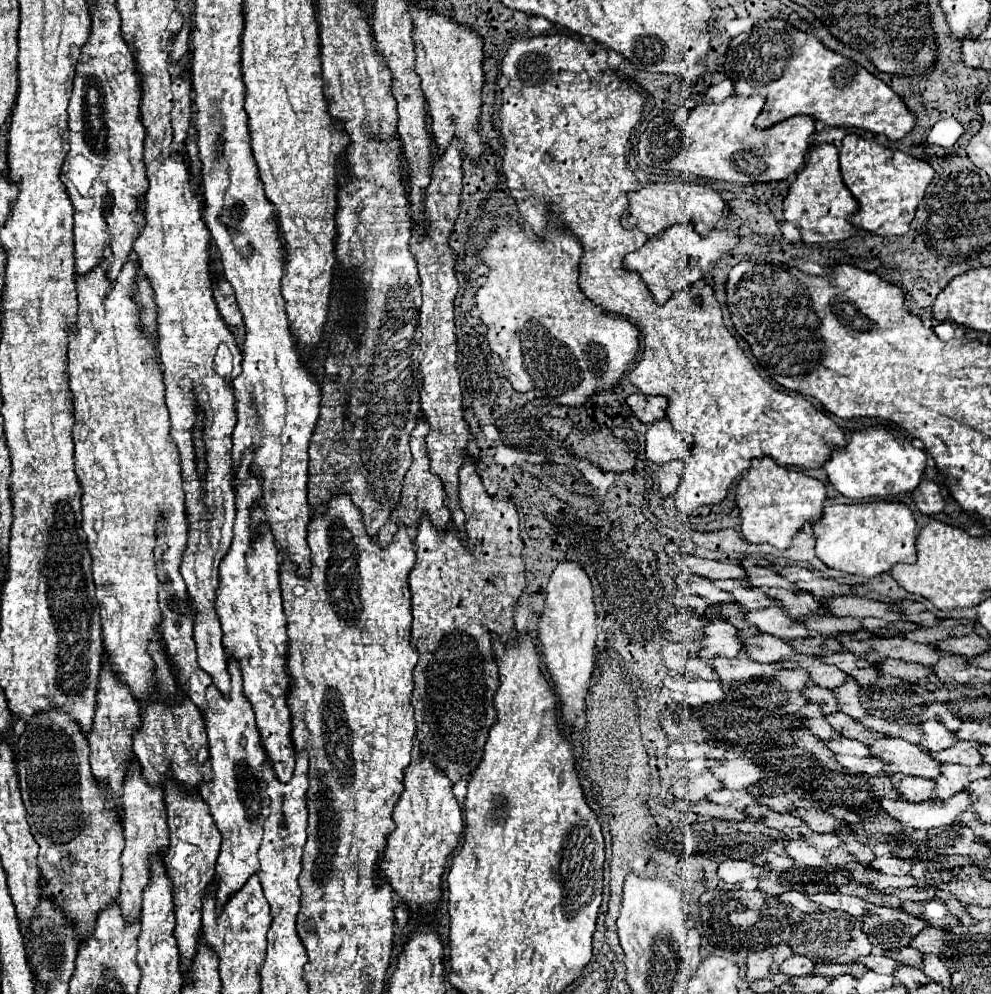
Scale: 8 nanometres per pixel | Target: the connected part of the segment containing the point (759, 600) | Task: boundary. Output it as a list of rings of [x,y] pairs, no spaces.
[[[717,580],[715,586],[725,590],[725,592],[731,592],[733,600],[747,610],[757,610],[763,606],[775,604],[775,602],[771,602],[771,598],[765,596],[765,592],[761,588],[749,586],[745,580]]]

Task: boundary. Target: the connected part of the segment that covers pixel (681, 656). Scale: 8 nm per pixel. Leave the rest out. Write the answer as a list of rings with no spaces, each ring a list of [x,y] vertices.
[[[671,642],[671,644],[663,644],[661,646],[661,658],[663,658],[663,664],[669,668],[669,670],[675,670],[675,672],[685,672],[685,664],[687,664],[687,652],[683,650],[683,644],[677,644],[677,642]]]

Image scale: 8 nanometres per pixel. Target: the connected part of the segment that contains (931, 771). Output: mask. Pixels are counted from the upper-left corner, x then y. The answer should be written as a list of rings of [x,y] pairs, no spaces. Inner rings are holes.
[[[879,738],[871,746],[871,756],[883,762],[887,776],[905,774],[919,778],[935,778],[939,774],[939,762],[931,758],[929,752],[921,752],[917,744],[901,738]]]

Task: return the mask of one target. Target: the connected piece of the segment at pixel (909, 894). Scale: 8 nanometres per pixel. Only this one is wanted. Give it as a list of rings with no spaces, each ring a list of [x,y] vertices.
[[[913,886],[913,888],[893,888],[893,896],[901,898],[901,900],[915,900],[915,902],[925,902],[925,900],[931,900],[935,896],[935,890],[933,892],[925,892],[921,886]]]

